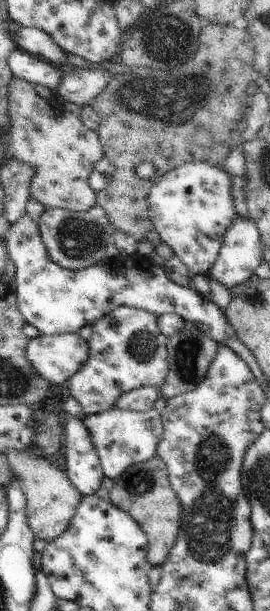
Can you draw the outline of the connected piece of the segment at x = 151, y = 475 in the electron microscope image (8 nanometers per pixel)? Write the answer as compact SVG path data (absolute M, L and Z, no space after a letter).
M155 455L146 462L133 464L124 469L110 489L108 499L133 516L141 525L149 542L147 561L152 566L163 565L171 548L176 544L183 513L181 500L170 484L165 460Z

